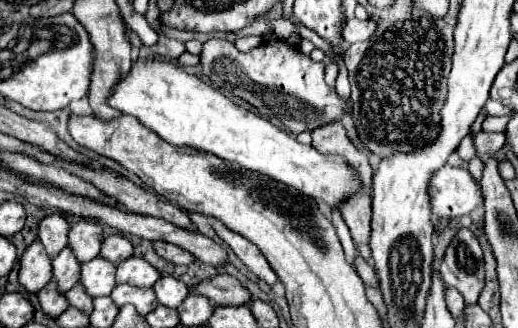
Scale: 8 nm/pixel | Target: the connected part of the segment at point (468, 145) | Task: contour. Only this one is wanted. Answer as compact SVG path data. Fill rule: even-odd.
M466 136L466 138L462 140L462 144L460 144L458 150L456 150L456 156L462 160L462 164L466 164L466 162L474 156L474 146L472 146L472 142L470 142L470 136Z

